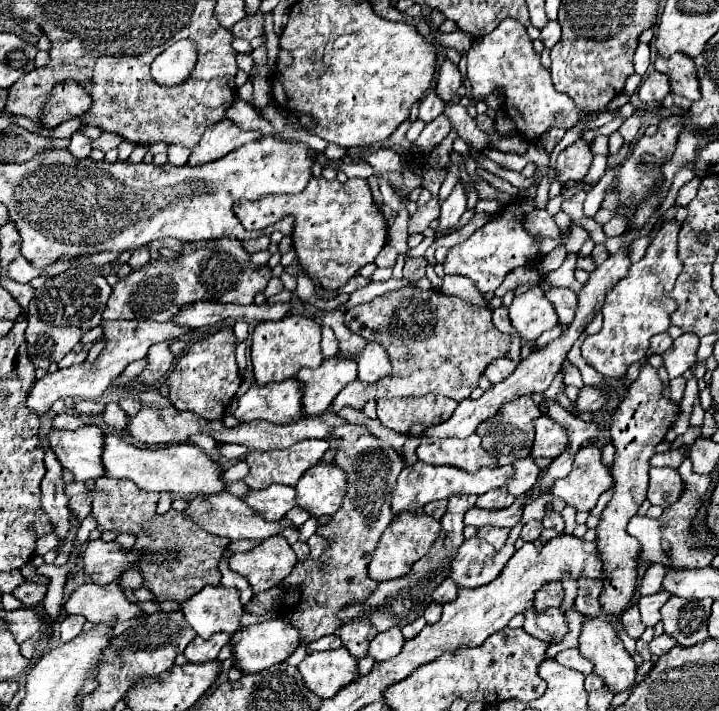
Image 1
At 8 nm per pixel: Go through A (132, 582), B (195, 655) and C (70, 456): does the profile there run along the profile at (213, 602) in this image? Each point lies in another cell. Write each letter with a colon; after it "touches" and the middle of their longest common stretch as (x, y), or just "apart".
A: apart
B: touches (214, 633)
C: apart

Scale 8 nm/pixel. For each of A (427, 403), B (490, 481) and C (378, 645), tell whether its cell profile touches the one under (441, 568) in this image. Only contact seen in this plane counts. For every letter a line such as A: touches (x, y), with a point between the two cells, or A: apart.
A: apart
B: touches (462, 494)
C: touches (390, 628)

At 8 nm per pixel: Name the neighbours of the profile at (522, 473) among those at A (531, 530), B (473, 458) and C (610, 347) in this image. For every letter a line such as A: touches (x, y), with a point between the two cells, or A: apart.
A: apart
B: apart
C: apart

